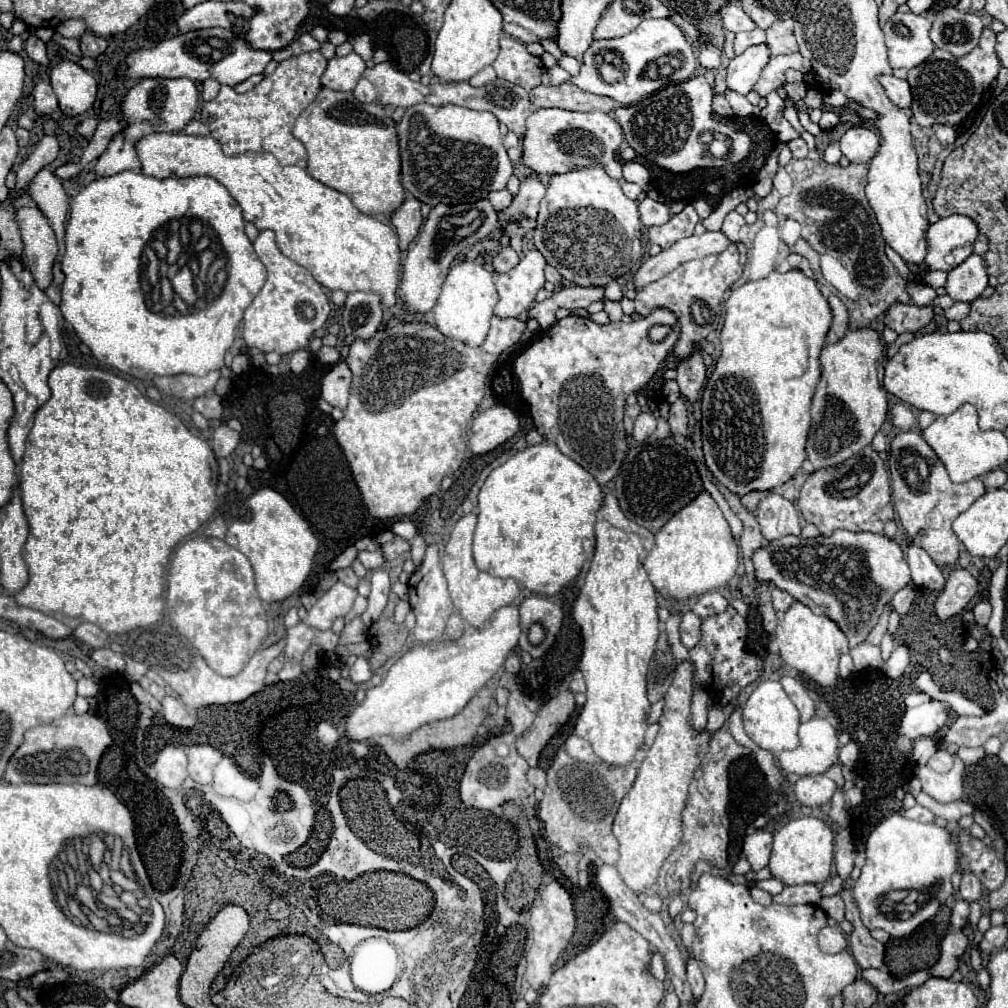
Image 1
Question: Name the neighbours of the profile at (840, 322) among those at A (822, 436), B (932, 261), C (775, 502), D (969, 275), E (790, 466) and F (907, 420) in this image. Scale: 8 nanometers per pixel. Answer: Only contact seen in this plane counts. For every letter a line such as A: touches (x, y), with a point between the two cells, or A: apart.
A: touches (839, 340)
B: apart
C: apart
D: apart
E: touches (831, 318)
F: apart

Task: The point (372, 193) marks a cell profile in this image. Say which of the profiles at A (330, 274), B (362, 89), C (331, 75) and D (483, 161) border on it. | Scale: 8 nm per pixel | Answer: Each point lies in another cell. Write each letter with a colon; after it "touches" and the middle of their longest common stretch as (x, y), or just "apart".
A: touches (341, 193)
B: touches (361, 101)
C: touches (337, 90)
D: touches (400, 160)

